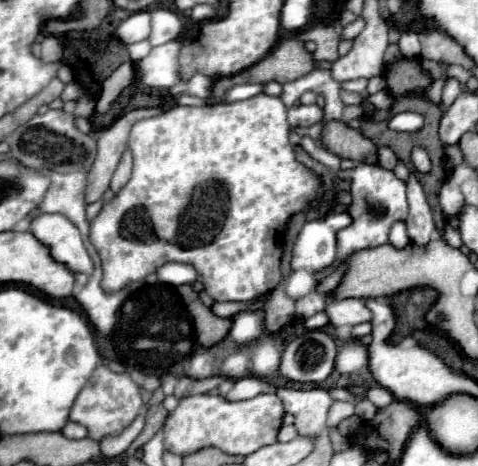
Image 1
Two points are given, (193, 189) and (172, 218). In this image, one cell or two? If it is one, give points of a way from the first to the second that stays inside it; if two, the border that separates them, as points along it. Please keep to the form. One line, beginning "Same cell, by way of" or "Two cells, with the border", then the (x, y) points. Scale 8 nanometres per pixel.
Same cell, by way of (182, 202)

